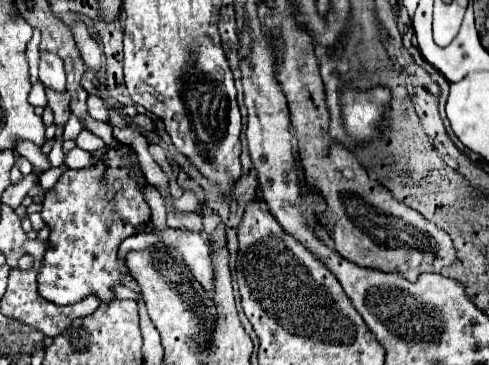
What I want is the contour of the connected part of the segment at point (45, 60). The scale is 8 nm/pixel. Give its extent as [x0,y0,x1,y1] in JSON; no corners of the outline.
[38,53,66,91]

